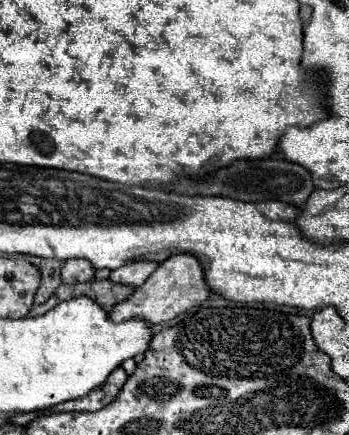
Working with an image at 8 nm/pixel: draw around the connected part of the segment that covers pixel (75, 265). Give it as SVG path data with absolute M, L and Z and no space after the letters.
M83 258L67 260L61 268L61 280L65 284L89 282L93 276L95 276L95 268L89 264L89 260L83 260Z

